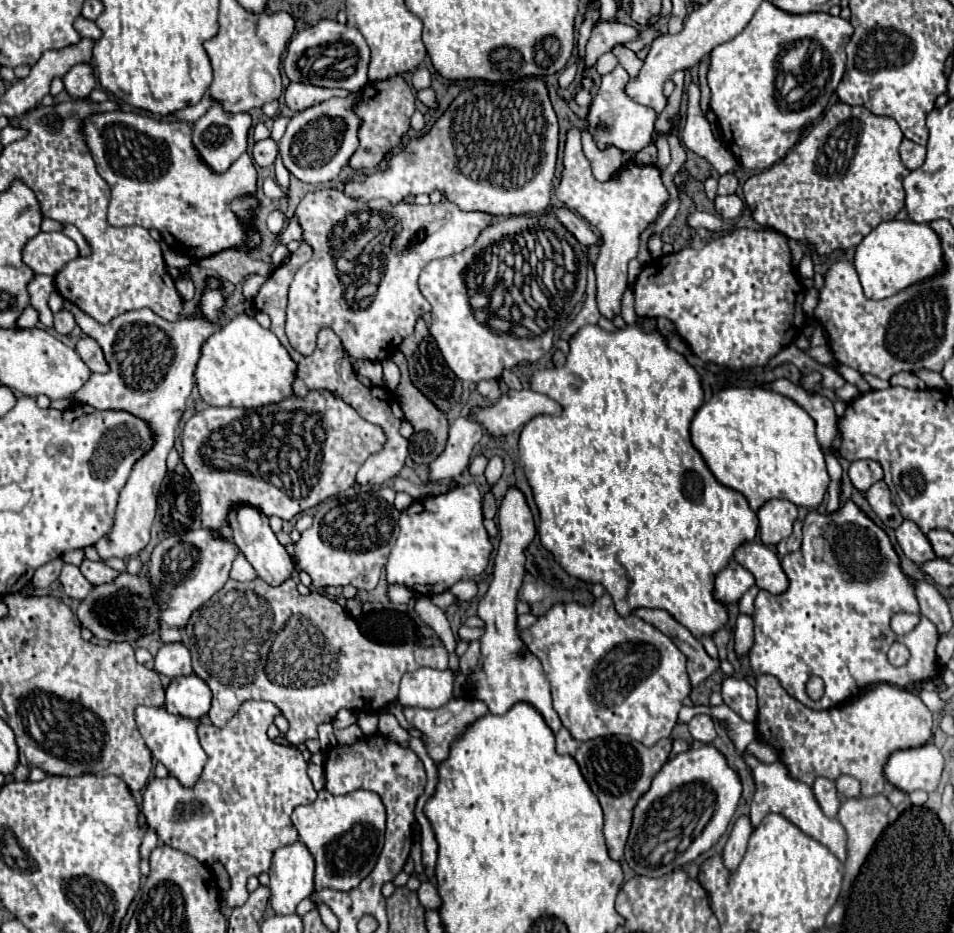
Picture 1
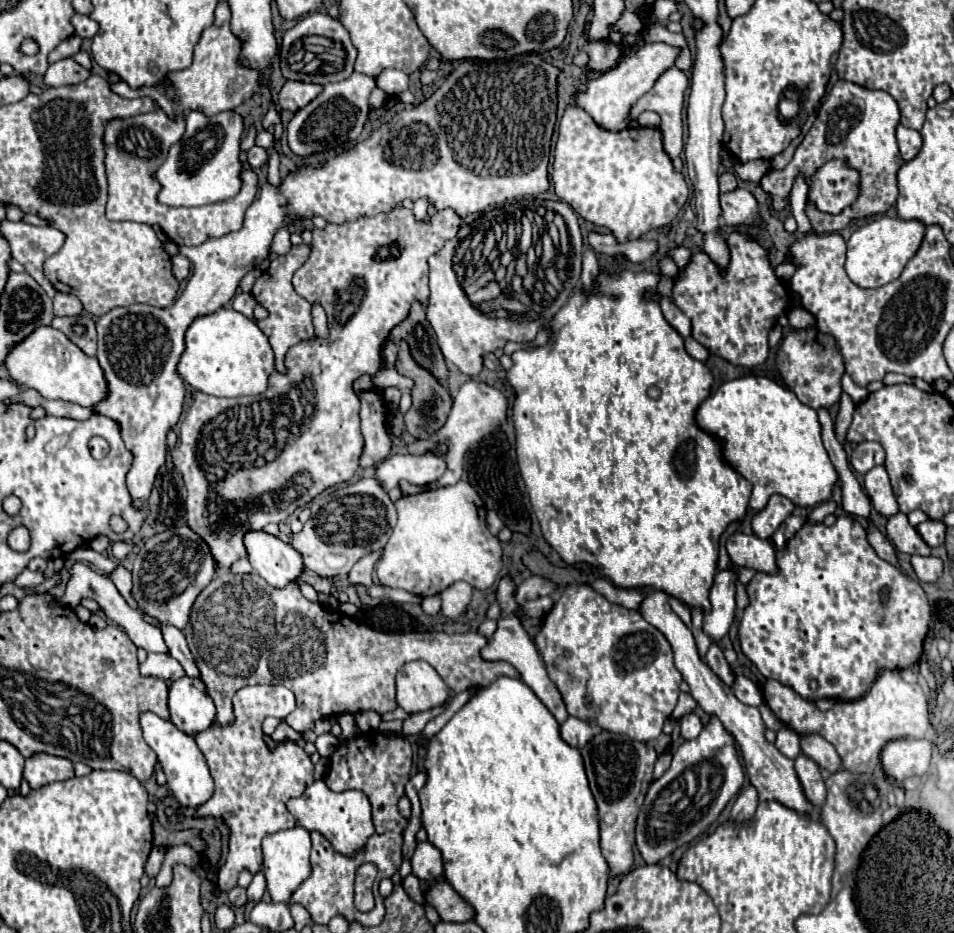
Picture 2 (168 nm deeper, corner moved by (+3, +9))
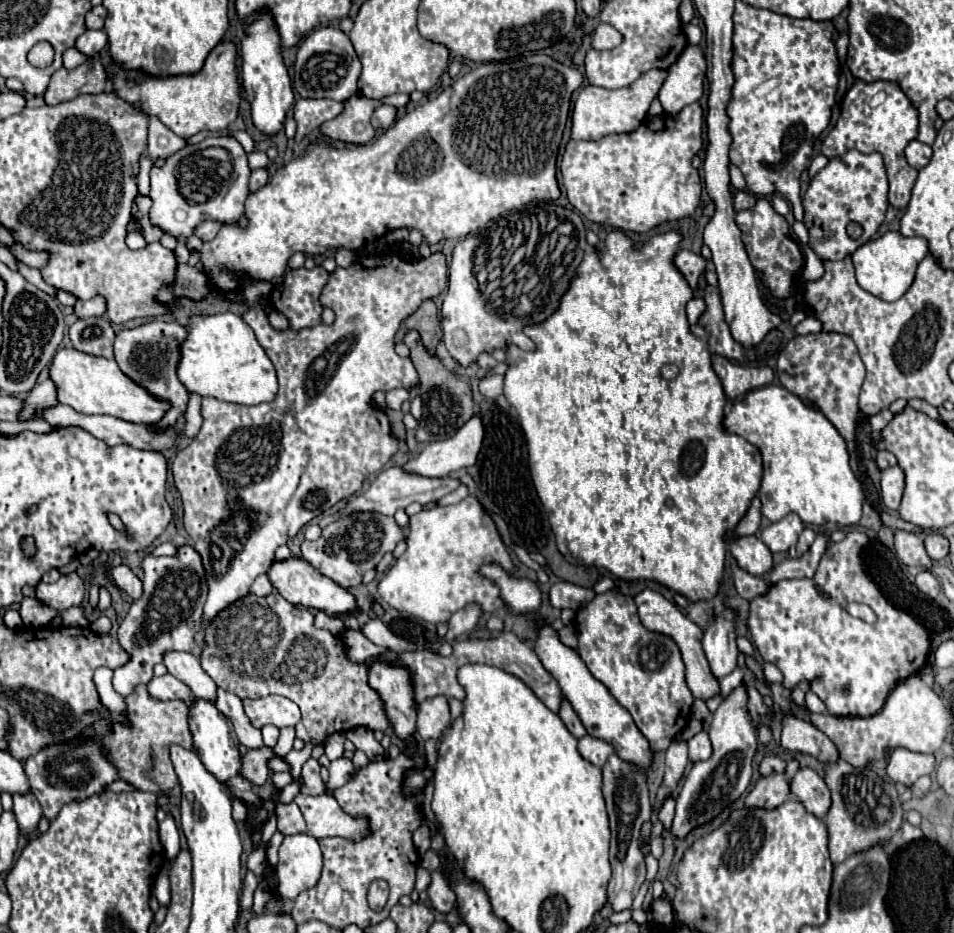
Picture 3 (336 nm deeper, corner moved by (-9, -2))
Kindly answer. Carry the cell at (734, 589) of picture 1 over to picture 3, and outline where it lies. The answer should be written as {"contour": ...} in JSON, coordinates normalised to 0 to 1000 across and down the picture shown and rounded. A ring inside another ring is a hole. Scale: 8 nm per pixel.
{"contour":[[[765,653],[757,655],[751,666],[738,678],[738,700],[744,711],[744,721],[751,728],[765,723],[771,717],[771,678],[769,678],[769,657]]]}

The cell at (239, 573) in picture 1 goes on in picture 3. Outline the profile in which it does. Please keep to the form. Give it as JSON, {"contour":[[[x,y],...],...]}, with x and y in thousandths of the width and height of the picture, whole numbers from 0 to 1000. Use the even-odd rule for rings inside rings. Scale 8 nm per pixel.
{"contour":[[[273,616],[273,618],[264,625],[264,631],[262,631],[262,636],[268,638],[268,640],[279,640],[279,638],[283,638],[283,636],[287,636],[287,633],[289,633],[289,631],[287,631],[287,627],[283,625],[281,616]]]}

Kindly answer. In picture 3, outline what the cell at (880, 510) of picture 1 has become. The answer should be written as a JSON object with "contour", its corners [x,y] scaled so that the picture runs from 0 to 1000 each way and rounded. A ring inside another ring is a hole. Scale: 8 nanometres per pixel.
{"contour":[[[937,498],[925,505],[925,537],[931,546],[941,546],[948,528],[948,505]]]}

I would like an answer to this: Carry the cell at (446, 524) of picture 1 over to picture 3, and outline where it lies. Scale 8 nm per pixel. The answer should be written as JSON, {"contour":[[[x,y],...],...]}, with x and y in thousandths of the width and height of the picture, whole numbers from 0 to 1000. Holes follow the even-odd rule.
{"contour":[[[491,531],[478,541],[457,541],[430,554],[428,588],[400,616],[396,636],[413,653],[455,670],[468,668],[474,657],[486,653],[491,646],[501,646],[507,657],[518,657],[524,651],[524,640],[520,640],[520,627],[499,614],[503,601],[524,601],[528,610],[539,612],[516,554],[499,533]]]}

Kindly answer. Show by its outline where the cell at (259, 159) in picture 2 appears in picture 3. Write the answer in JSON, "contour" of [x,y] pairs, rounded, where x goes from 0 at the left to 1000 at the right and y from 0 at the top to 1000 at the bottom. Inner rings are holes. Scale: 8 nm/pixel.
{"contour":[[[279,181],[264,183],[264,188],[262,188],[262,198],[260,198],[262,207],[268,207],[273,200],[279,198],[279,194],[281,194],[281,185],[279,185]]]}

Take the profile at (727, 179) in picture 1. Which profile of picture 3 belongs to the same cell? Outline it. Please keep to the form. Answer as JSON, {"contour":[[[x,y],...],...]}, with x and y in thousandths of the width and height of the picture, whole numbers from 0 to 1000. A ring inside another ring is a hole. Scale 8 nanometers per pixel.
{"contour":[[[774,205],[774,207],[769,209],[769,224],[771,224],[771,226],[786,224],[786,222],[790,222],[790,218],[792,218],[792,209],[788,209],[788,207],[784,207],[784,205]]]}

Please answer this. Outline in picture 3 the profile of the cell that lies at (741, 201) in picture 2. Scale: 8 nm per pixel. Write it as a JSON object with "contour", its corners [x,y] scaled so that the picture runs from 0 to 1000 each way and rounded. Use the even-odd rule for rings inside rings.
{"contour":[[[797,211],[788,224],[774,226],[769,237],[778,250],[778,260],[786,275],[786,282],[797,293],[799,305],[803,305],[809,318],[826,320],[830,316],[834,299],[839,297],[839,290],[843,288],[843,271],[841,265],[828,254],[828,241],[824,239],[824,235],[809,224],[807,215]]]}

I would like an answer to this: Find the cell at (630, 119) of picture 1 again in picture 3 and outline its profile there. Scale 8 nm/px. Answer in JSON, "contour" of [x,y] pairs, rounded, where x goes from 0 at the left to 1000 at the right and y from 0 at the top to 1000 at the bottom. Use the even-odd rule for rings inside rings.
{"contour":[[[721,48],[692,93],[692,110],[696,121],[711,121],[715,115],[738,102],[740,61],[734,48]]]}

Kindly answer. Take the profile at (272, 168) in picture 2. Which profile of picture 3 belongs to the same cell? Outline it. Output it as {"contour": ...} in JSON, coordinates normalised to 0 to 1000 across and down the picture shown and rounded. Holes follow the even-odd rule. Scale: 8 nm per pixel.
{"contour":[[[312,106],[308,110],[308,128],[312,132],[310,140],[310,151],[314,151],[319,145],[325,140],[333,138],[338,132],[350,128],[356,123],[361,117],[358,110],[354,108],[344,108],[344,106]]]}

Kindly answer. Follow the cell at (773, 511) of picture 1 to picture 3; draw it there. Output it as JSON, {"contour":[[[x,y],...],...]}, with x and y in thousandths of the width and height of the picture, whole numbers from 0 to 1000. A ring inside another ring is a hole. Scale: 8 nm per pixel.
{"contour":[[[828,550],[822,556],[807,561],[803,567],[799,567],[799,580],[809,593],[826,591],[830,584],[834,584],[841,567],[843,561],[839,558],[839,554],[834,554],[834,550]]]}

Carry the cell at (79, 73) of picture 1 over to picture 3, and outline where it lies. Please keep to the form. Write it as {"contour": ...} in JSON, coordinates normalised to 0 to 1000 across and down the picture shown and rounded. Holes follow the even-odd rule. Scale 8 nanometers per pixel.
{"contour":[[[94,61],[80,74],[63,72],[61,76],[57,76],[46,100],[46,108],[48,113],[61,113],[67,108],[75,108],[88,100],[101,102],[109,98],[111,98],[109,72],[103,65],[103,61]]]}

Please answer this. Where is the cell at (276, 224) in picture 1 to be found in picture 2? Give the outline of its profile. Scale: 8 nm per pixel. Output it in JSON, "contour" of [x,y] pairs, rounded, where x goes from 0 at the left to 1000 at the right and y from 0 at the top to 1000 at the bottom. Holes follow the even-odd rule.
{"contour":[[[294,244],[289,251],[287,251],[287,257],[285,257],[285,270],[289,272],[300,272],[304,268],[304,249],[302,244]]]}

